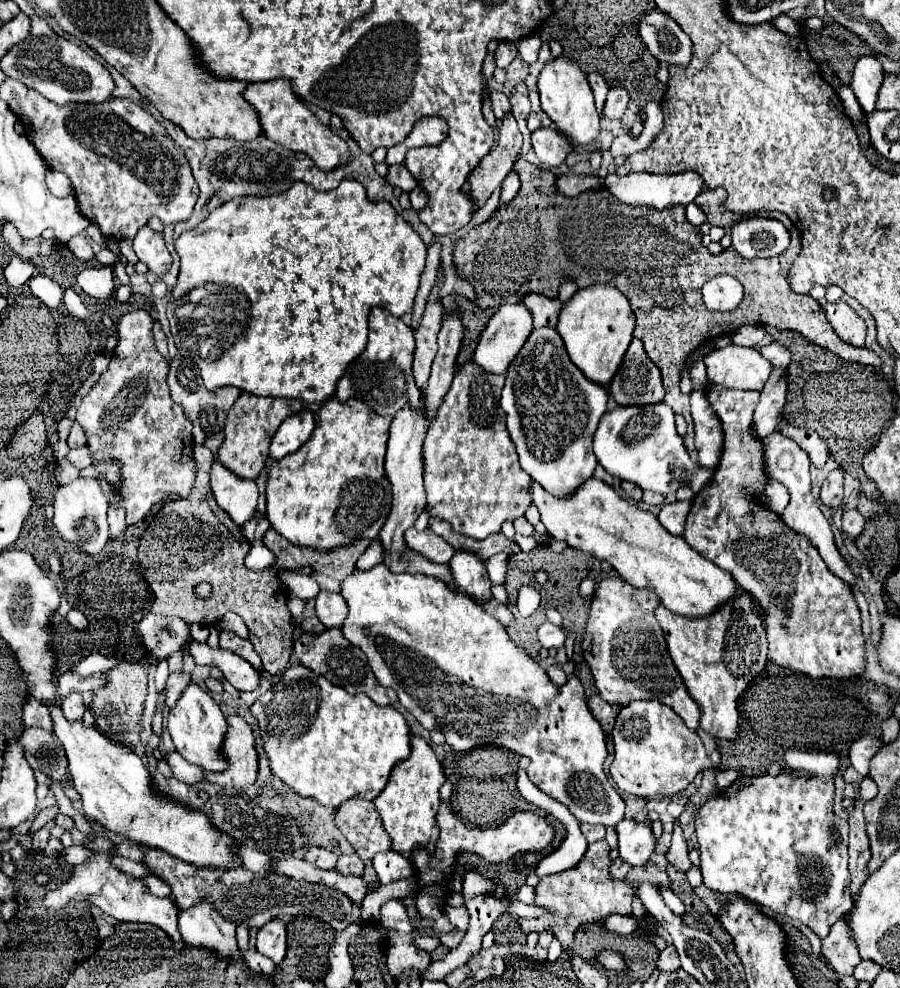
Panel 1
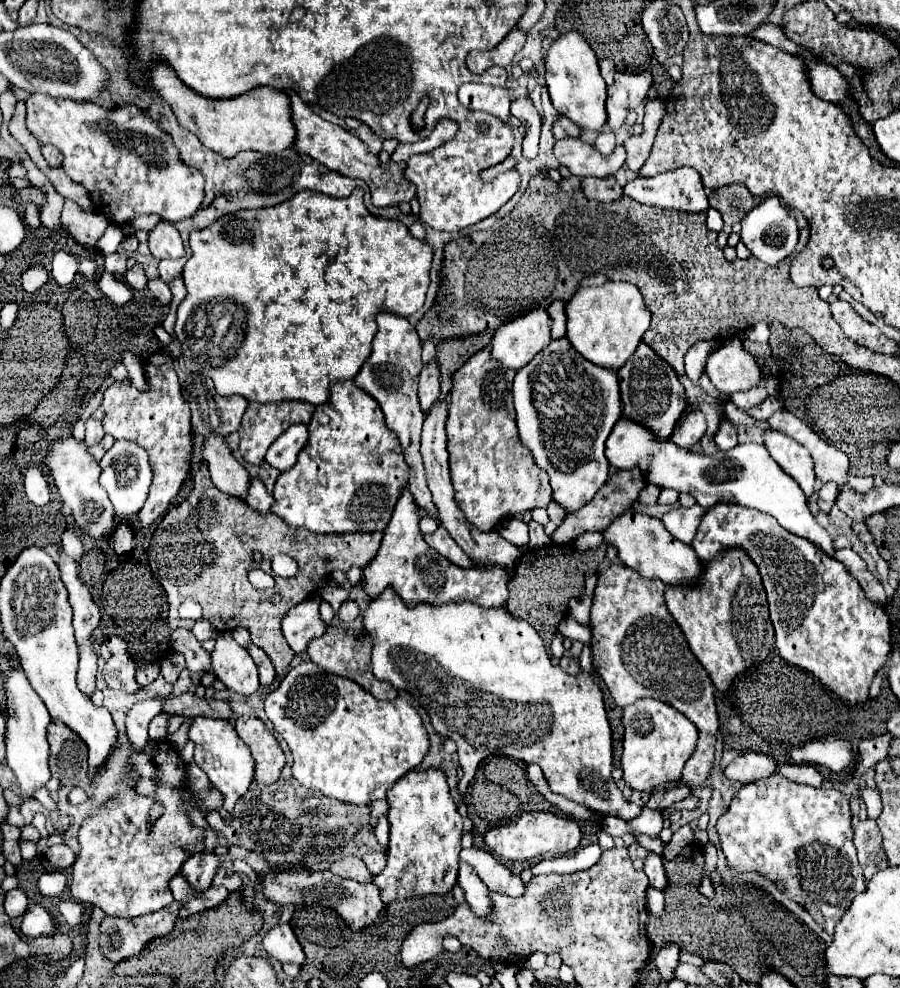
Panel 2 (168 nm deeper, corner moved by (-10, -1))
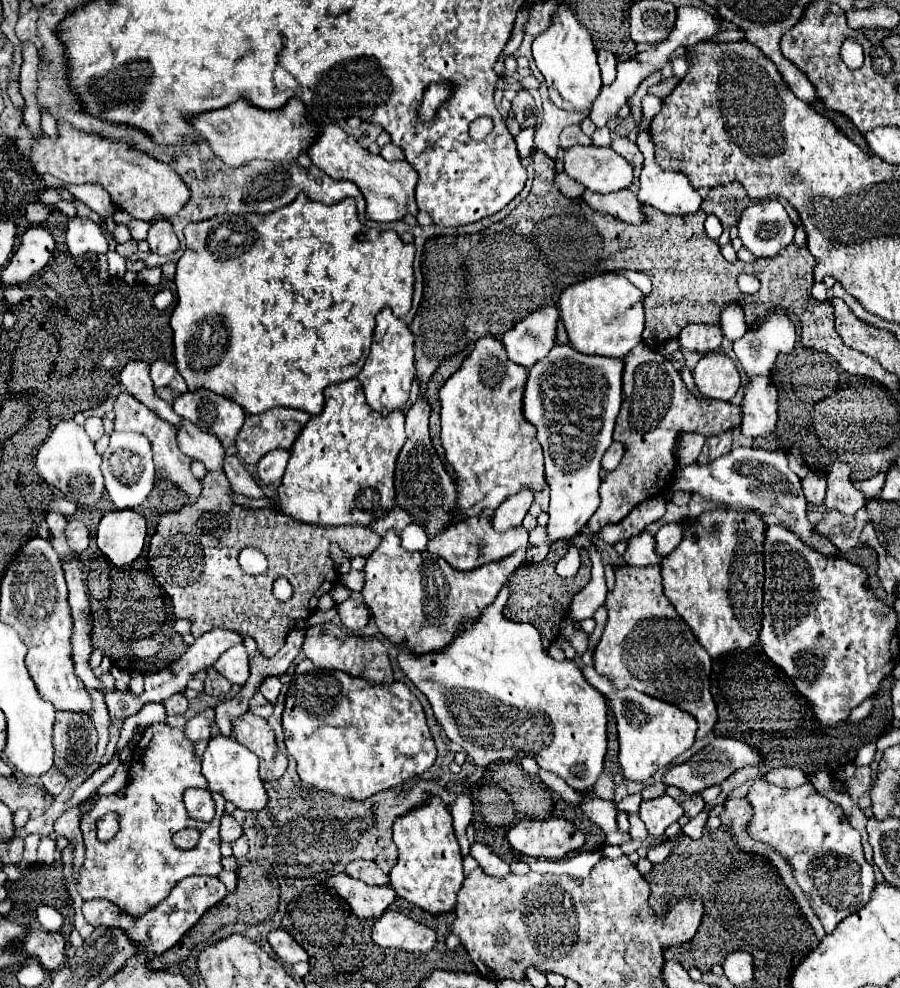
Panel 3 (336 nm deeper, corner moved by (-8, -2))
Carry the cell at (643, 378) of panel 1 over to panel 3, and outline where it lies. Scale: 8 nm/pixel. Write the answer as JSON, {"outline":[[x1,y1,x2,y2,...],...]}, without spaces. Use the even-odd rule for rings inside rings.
{"outline":[[639,343,625,355,623,369,623,405,615,425,615,441,625,445,623,461,615,471,609,471,599,487,601,505,587,523,587,529,597,533,605,525,619,523,641,501,665,495,671,491,675,469,675,443,681,433,697,431,701,435,721,435,741,423,741,407,729,401,699,401,693,397,679,371,661,353,645,343]]}

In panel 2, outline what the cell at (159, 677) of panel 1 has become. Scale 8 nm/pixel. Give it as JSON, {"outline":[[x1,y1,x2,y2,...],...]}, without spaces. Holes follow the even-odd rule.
{"outline":[[153,698,147,701,135,702,131,706,131,710,127,712,127,738,129,738,129,744,137,750,143,750,151,740,149,740,149,734,147,734,147,726,149,722,161,712,161,704,157,698]]}

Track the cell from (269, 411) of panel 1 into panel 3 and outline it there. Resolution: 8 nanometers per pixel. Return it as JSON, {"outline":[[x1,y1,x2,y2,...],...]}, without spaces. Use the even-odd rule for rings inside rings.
{"outline":[[273,409,261,415,247,415,239,435,237,449,245,463,257,463,265,453,285,447,289,449,305,423,309,413,299,409]]}

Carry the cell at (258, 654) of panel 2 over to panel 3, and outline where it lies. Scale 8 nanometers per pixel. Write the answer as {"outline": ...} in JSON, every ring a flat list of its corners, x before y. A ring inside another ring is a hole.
{"outline":[[269,675,263,679,259,691,263,693,263,697,269,701,269,703,275,703,279,691,281,691,281,683,279,683,279,677,277,675]]}

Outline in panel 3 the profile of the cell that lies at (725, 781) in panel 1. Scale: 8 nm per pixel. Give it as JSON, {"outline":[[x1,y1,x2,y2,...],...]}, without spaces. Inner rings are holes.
{"outline":[[617,567,615,587,607,593,605,609,605,631,593,651,597,673,605,675,619,691,633,687,695,715,699,723,697,741,705,739,717,723,717,711,709,687,711,657,697,643,673,603,665,597,661,567]]}

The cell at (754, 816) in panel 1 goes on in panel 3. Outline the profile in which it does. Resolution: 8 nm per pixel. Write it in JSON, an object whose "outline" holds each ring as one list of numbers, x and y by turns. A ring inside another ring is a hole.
{"outline":[[757,781,751,785,745,799,753,807,747,833,753,841,771,845,773,851,789,861,793,879,797,879,797,885,807,895,827,933,869,901,869,893,875,885,873,867,865,861,861,837,849,825,839,805,819,795,809,783,797,789,783,789]]}

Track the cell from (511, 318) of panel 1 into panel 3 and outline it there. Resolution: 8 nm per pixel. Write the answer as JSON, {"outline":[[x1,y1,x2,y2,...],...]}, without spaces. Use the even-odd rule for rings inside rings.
{"outline":[[543,307,527,319,511,327,501,343,505,345,509,361,531,369,555,345,555,327,559,321,557,307]]}

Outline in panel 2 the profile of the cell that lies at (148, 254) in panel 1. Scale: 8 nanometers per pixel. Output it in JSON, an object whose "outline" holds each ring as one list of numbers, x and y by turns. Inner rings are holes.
{"outline":[[159,222,149,232,149,248,151,248,151,254,155,260,181,258,185,254,183,240,171,222]]}

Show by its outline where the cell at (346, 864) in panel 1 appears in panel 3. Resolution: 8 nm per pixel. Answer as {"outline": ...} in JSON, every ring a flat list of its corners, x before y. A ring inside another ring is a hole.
{"outline":[[389,845,389,847,383,849,373,861,375,861,385,873,389,873,391,867,395,865,395,861,397,861,397,847,395,847,395,845]]}

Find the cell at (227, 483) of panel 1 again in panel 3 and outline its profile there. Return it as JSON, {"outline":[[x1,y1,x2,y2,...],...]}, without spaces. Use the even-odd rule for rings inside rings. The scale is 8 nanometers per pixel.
{"outline":[[185,421,179,427,177,441,179,441,179,449,185,455,203,461,207,471,223,471,225,449,221,439,217,439,215,435,207,435,207,431,201,431,191,421]]}

